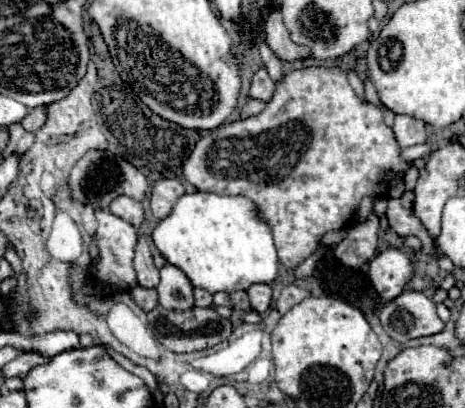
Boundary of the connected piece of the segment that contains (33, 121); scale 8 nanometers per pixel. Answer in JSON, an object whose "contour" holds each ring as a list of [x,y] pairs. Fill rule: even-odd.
{"contour":[[[36,107],[36,109],[28,111],[28,115],[26,115],[26,131],[34,133],[36,129],[40,129],[46,123],[46,109],[48,107]]]}

